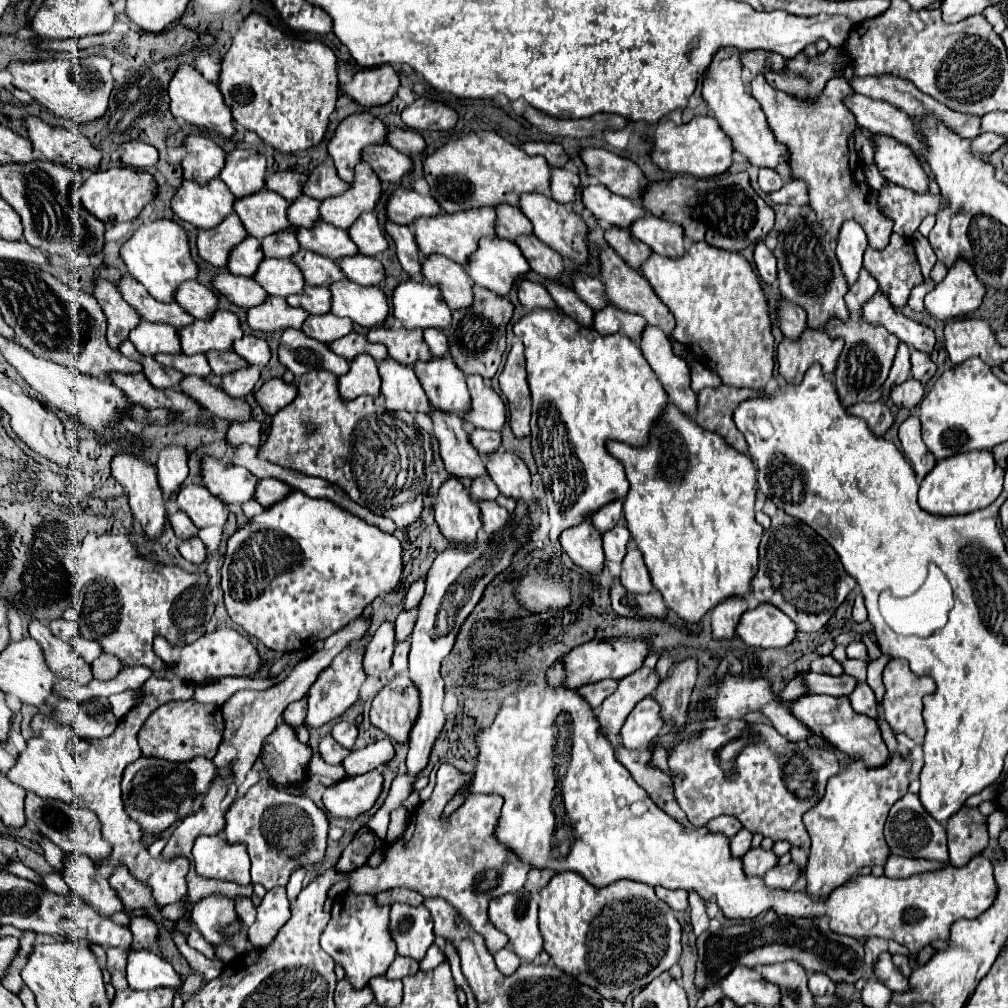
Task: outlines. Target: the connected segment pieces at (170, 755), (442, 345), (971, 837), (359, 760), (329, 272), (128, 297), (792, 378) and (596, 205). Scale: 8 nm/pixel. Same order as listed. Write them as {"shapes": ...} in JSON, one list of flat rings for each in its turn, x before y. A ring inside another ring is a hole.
{"shapes":[[[195,700,171,702,159,706,143,724,139,732,139,746,145,756,163,758,169,762,189,762,197,756,211,760,223,740,223,714,215,704,199,704]],[[427,328,425,330,425,342,431,350,433,356,441,358,449,352,449,344,447,344,447,336,443,334,443,330,437,330,437,328]],[[963,806,955,816,951,816,945,828,949,840,949,862,953,866,965,866,989,844,987,816,977,808]],[[389,738,367,744,363,748,355,748,351,750,351,754,341,762,341,766,345,768,347,774,355,776,355,774,365,774,375,770,381,764,387,764,393,758,393,744]],[[299,250,297,254,291,256,291,260,301,268,305,282,309,286,329,286,331,282,343,278,343,272,337,266,337,262,323,258,321,254,315,254,309,250]],[[123,276,117,284,123,300,135,308,135,312,149,322,165,322,171,324,173,328,183,328,187,324,191,324,195,318,187,316,187,312,183,312,183,308,179,308,179,304,175,302,159,302,155,300,135,278,127,278]],[[805,328,797,340,783,338,777,348,777,364,779,374,789,384,799,384,805,370,819,362,827,376,833,374,837,358,843,350,843,338,829,338,829,334,821,330]],[[589,184,587,188,583,188,581,200,597,220,607,220,611,226,619,228,629,228,637,218,645,214,645,210,637,202,615,196,603,184]]]}

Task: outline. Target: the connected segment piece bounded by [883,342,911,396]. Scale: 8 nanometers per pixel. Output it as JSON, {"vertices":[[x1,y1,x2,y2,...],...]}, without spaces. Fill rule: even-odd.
{"vertices":[[899,342,899,348,897,348,895,360,893,360,893,368,891,368,891,372,889,372,889,378,887,378,885,384,883,384,883,396,887,396,887,392,889,392,895,384,901,384,903,380,907,380,907,378,909,378,909,370,911,370,911,362,909,362,907,344,901,344,901,342]]}

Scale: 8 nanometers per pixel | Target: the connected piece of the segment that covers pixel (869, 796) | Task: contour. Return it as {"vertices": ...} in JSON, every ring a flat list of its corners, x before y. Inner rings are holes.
{"vertices":[[895,752,879,768,871,768,863,760,853,760,827,782,825,796,803,816,813,842,805,868,807,892,813,898,827,898,835,888,857,876,863,866,885,866,891,850,885,842,883,826,891,806,907,794,909,772,911,758]]}

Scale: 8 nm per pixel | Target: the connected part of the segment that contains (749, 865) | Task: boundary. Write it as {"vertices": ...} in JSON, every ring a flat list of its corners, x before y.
{"vertices":[[751,848,745,856,743,856,743,868,747,872,747,876,765,876,765,872,769,872,771,868,777,866,777,856,773,850,763,850,759,848]]}

